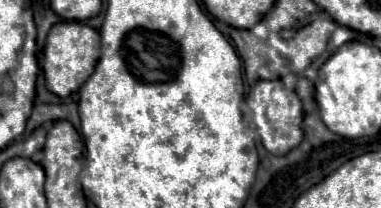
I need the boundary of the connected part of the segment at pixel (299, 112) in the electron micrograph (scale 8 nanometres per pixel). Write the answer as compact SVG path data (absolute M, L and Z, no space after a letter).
M257 81L247 97L247 105L253 111L253 121L257 125L257 133L261 137L263 147L273 155L287 155L295 149L301 139L301 123L303 123L303 105L293 89L287 89L281 81Z

